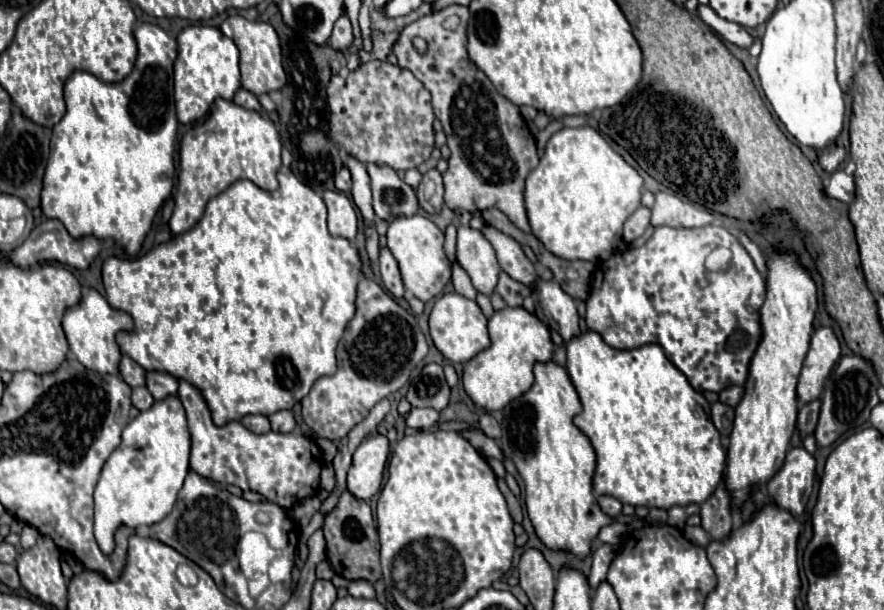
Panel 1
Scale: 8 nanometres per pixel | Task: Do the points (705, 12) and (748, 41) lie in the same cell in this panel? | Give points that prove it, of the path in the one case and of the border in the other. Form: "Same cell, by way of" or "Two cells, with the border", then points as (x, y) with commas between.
Same cell, by way of (746, 41)

